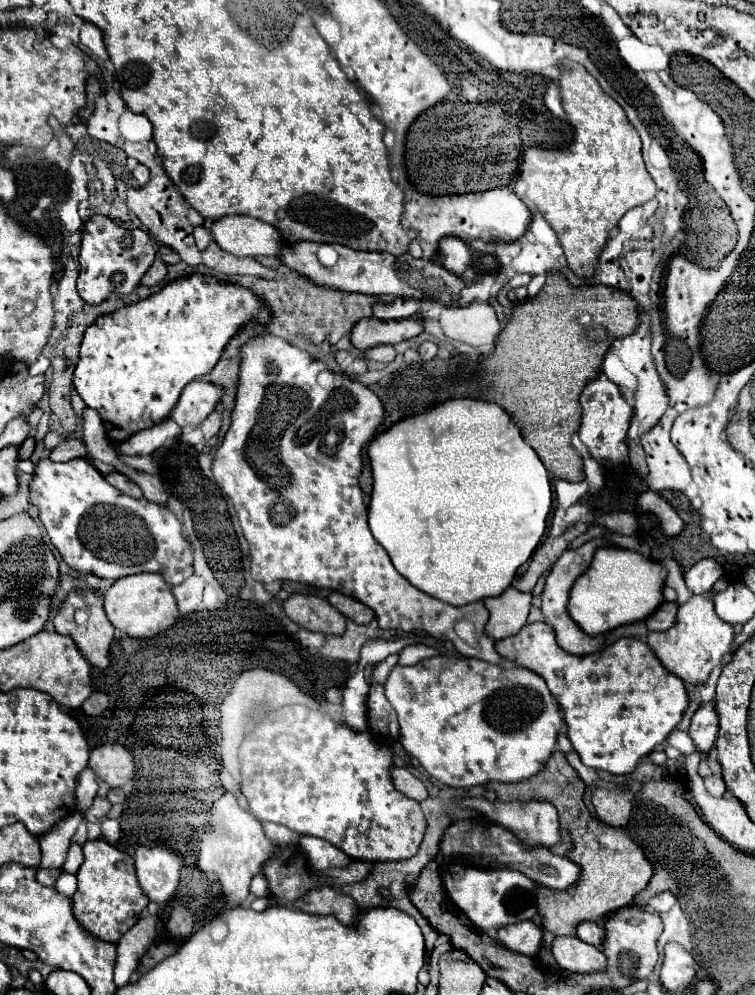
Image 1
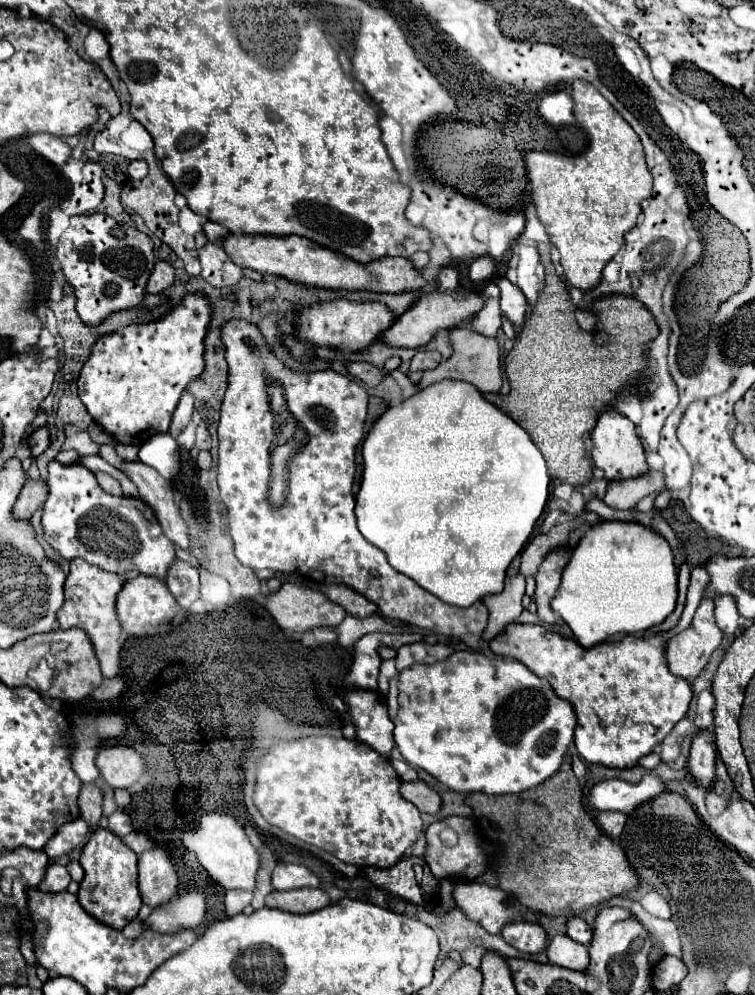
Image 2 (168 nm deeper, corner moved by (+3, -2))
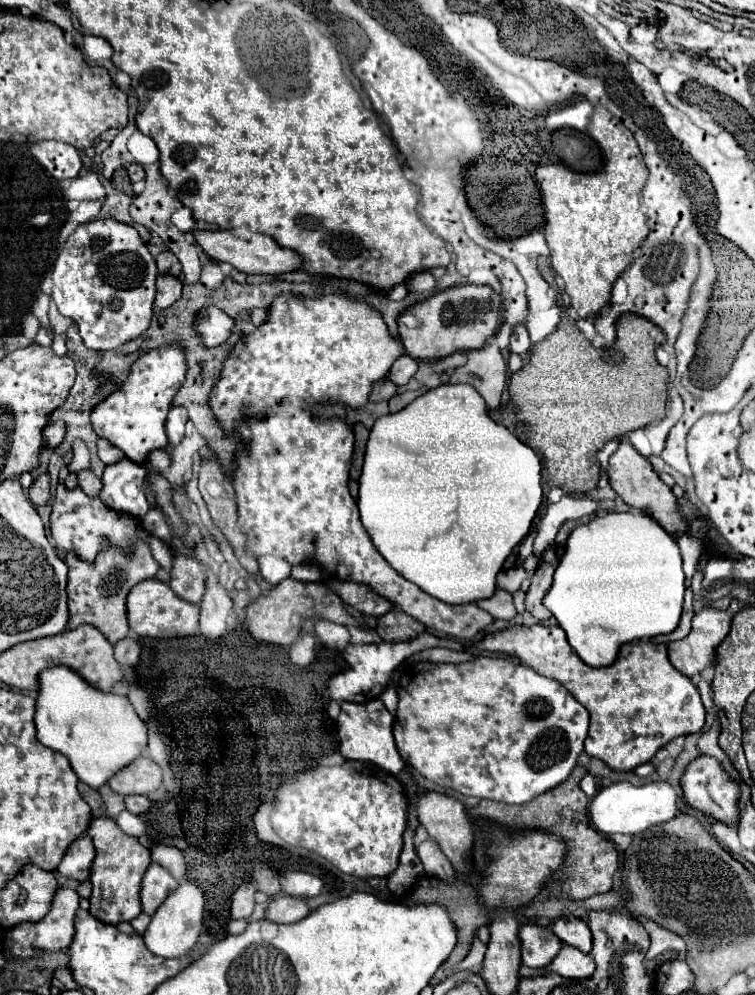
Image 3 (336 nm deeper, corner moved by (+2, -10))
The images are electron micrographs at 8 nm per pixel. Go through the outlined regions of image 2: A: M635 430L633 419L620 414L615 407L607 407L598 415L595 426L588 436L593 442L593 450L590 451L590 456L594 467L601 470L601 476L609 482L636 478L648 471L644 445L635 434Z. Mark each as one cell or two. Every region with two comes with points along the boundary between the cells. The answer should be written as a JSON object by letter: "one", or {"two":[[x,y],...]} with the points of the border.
{"A":"one"}

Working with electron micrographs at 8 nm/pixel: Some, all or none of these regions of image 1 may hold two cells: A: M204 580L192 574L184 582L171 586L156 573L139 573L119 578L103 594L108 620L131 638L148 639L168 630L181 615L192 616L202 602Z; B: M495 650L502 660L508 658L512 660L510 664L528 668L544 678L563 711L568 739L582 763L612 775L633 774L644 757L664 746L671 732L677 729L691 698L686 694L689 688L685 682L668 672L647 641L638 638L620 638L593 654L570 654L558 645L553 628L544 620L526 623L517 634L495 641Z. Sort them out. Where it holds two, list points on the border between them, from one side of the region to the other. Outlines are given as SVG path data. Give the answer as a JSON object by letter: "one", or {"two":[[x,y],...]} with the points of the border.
{"A":{"two":[[171,587],[170,590],[174,596],[177,610],[181,614]]},"B":"one"}

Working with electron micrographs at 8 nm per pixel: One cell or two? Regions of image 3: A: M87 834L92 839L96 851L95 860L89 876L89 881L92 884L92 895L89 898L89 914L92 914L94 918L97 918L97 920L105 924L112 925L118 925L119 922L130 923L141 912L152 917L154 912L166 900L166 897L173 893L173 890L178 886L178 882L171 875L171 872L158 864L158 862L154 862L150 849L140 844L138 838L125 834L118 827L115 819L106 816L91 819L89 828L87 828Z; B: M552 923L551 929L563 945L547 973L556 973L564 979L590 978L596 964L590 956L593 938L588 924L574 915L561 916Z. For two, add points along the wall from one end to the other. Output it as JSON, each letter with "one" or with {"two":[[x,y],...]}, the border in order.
{"A":{"two":[[152,860],[140,882],[139,900],[142,911]]},"B":{"two":[[563,944],[572,945],[583,952],[589,953]]}}

